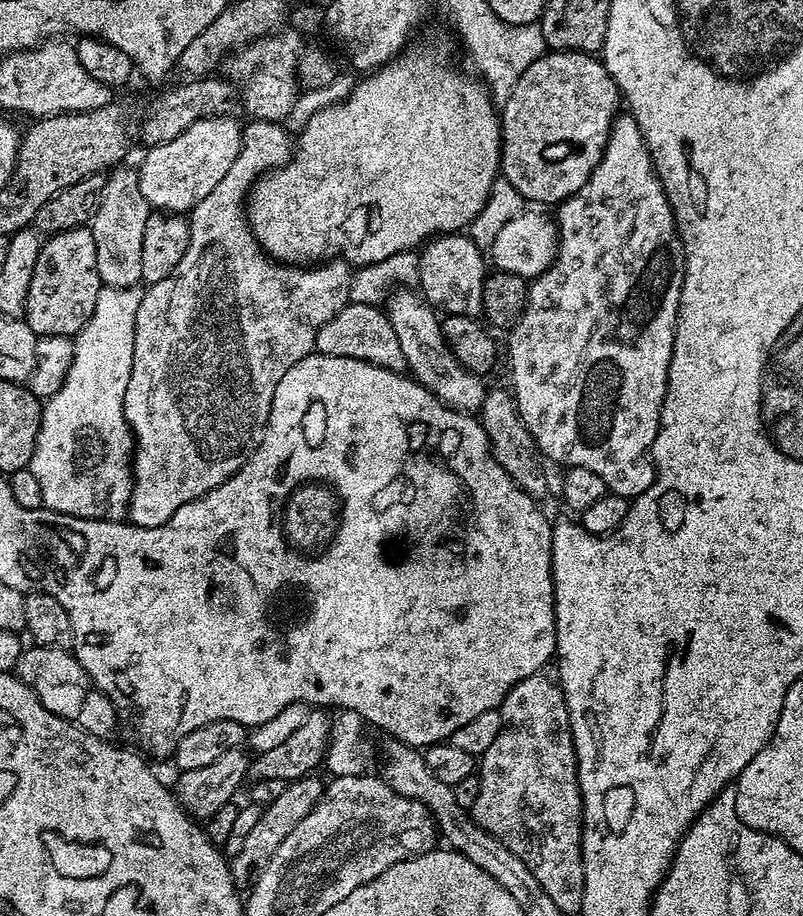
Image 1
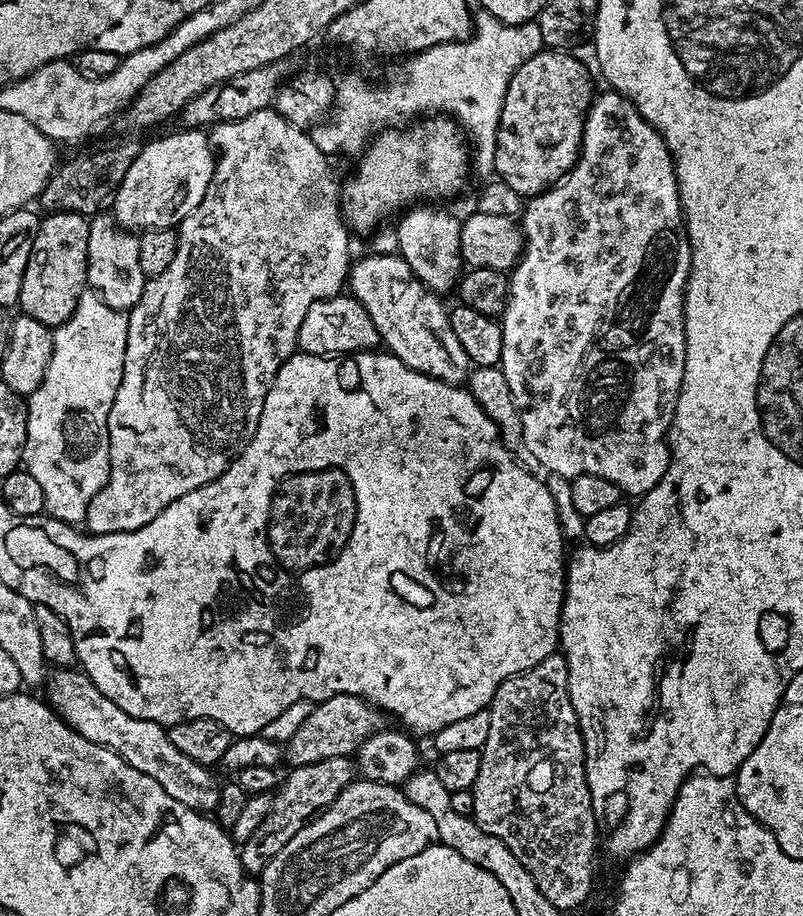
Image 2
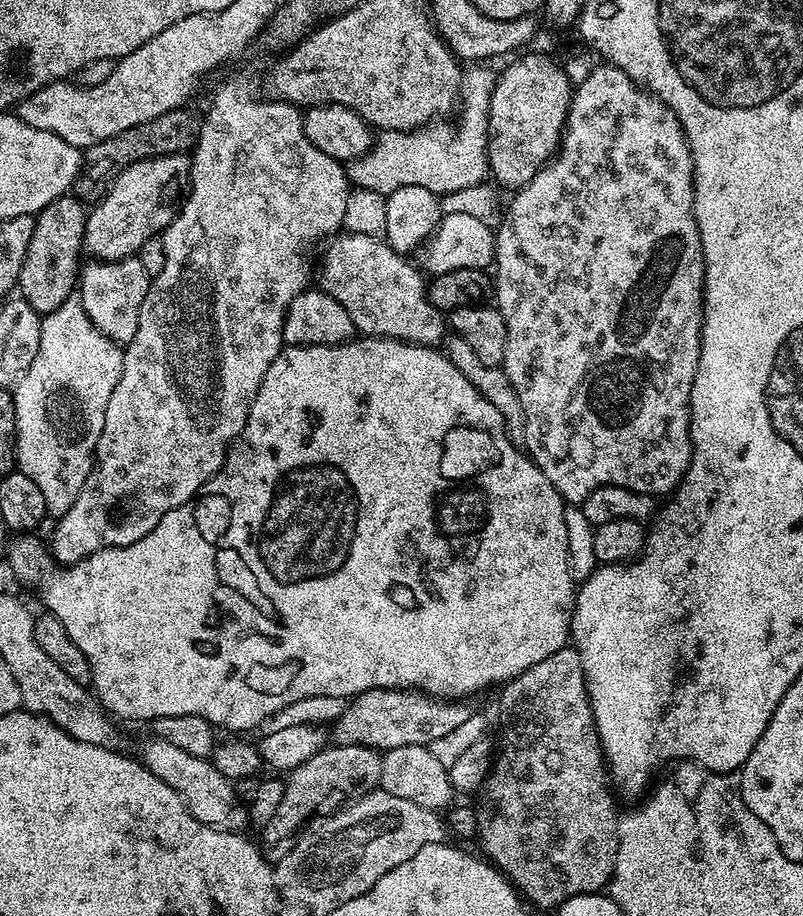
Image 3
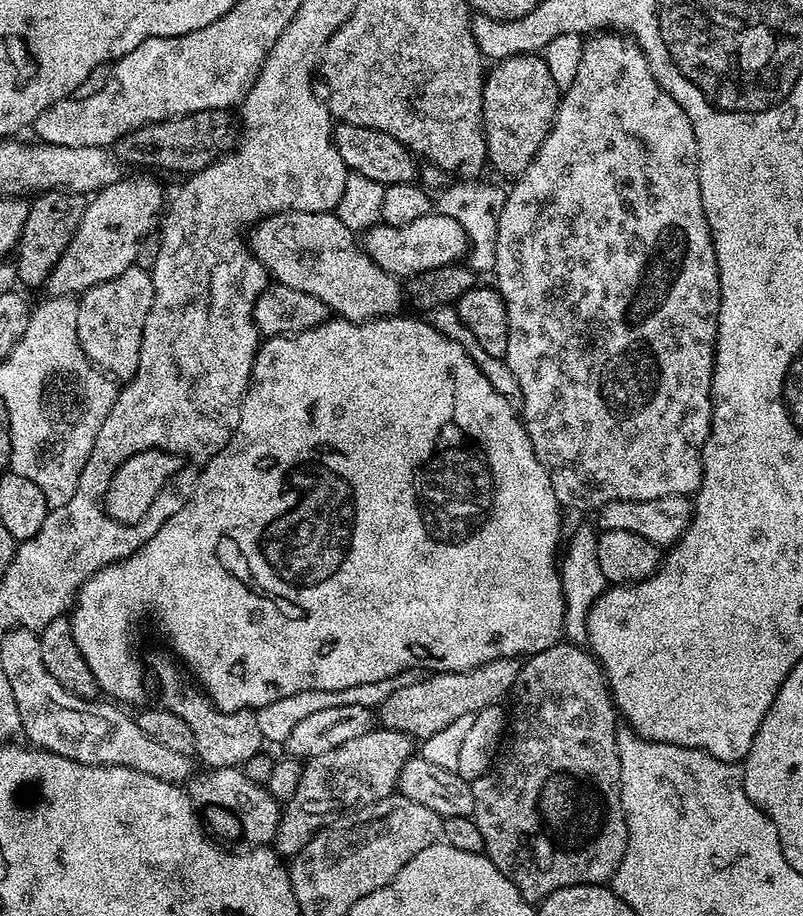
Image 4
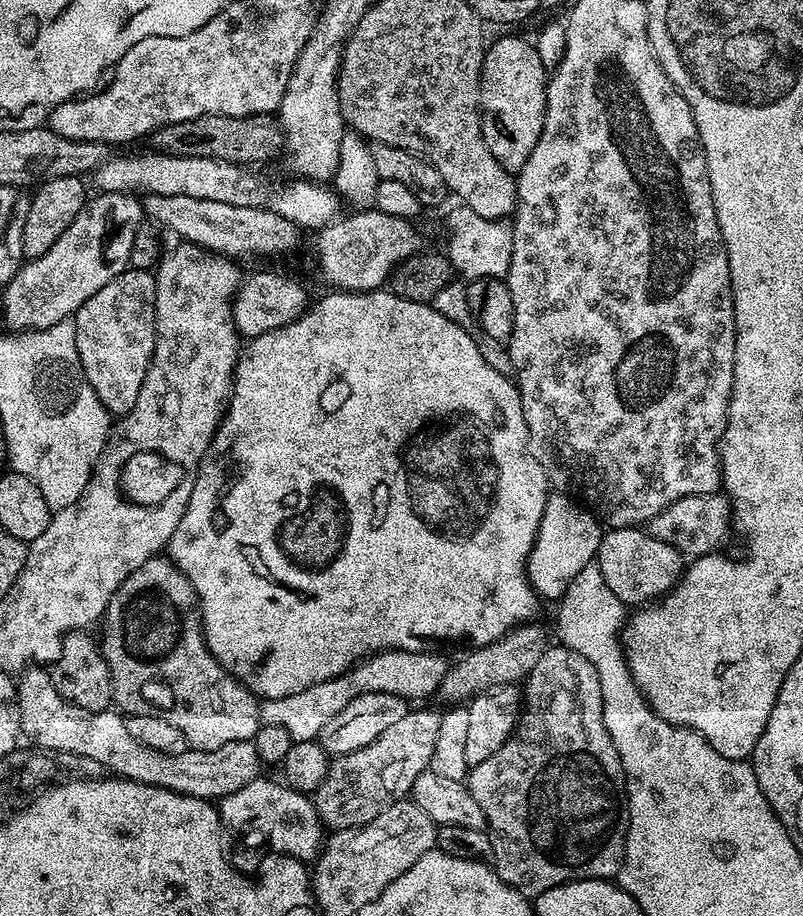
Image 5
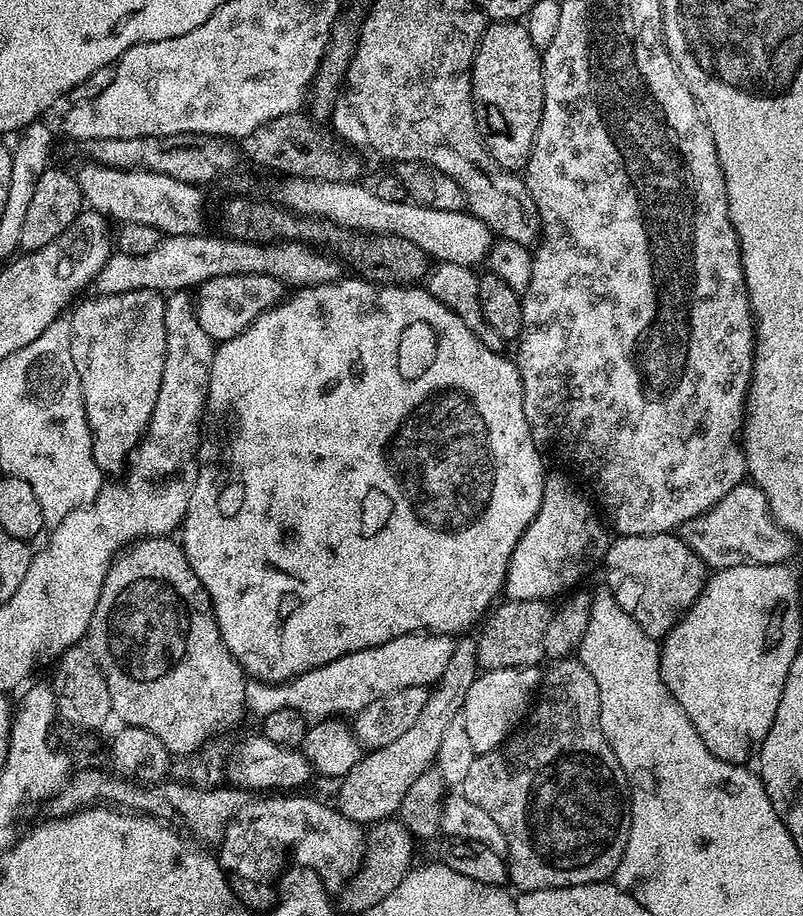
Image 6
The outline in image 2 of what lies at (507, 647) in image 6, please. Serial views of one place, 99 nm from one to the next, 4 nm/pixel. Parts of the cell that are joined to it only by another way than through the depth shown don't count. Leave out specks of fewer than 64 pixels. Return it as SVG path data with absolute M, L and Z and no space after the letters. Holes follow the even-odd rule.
M342 694L319 701L306 722L302 722L302 726L298 726L298 730L294 730L292 737L283 745L283 759L289 760L292 768L297 768L310 766L310 762L326 762L326 758L351 757L358 751L360 744L366 742L368 736L385 727L384 720L386 721L385 713L354 694Z

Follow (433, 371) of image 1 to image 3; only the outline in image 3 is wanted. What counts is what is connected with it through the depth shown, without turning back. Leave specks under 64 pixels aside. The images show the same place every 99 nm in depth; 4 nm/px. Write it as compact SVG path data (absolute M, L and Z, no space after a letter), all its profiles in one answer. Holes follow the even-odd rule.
M347 231L340 235L327 241L328 249L320 260L319 287L346 306L346 314L350 314L356 332L364 336L387 336L405 344L439 345L446 336L446 316L428 301L425 277L418 268L416 273L411 259L400 255L383 239Z

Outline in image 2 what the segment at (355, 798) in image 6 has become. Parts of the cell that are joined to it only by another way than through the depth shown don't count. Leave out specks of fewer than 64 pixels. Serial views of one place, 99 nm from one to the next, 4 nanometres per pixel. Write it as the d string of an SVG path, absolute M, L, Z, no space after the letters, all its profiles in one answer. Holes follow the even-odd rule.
M339 756L338 758L326 758L326 762L310 762L310 766L298 766L289 771L289 776L279 781L275 792L271 793L270 814L262 818L258 830L246 838L246 842L239 845L240 861L245 873L259 874L266 870L270 858L302 830L313 816L324 811L331 806L334 798L346 790L346 786L352 783L357 775L357 766L349 757Z

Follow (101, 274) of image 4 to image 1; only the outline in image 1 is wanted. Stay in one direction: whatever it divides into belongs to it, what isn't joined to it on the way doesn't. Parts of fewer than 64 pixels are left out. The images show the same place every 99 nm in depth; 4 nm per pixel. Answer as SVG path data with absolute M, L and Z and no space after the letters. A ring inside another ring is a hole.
M225 114L202 118L194 122L194 126L178 134L174 142L158 144L145 151L148 153L145 154L144 161L138 164L138 171L142 198L146 198L149 206L164 214L191 213L193 206L202 202L202 198L206 198L206 194L210 194L210 190L214 190L214 186L218 186L218 182L226 178L226 172L230 170L230 166L234 166L234 158L238 158L240 143L244 137L241 121L236 121L234 117L235 115Z

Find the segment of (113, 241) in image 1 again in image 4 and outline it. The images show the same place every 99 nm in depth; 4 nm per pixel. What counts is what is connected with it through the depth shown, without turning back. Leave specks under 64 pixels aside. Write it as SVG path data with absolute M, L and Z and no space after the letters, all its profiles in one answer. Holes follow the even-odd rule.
M131 267L118 278L90 286L79 293L78 342L91 364L120 382L127 382L138 370L138 354L142 350L142 330L154 302L154 282L147 268Z

